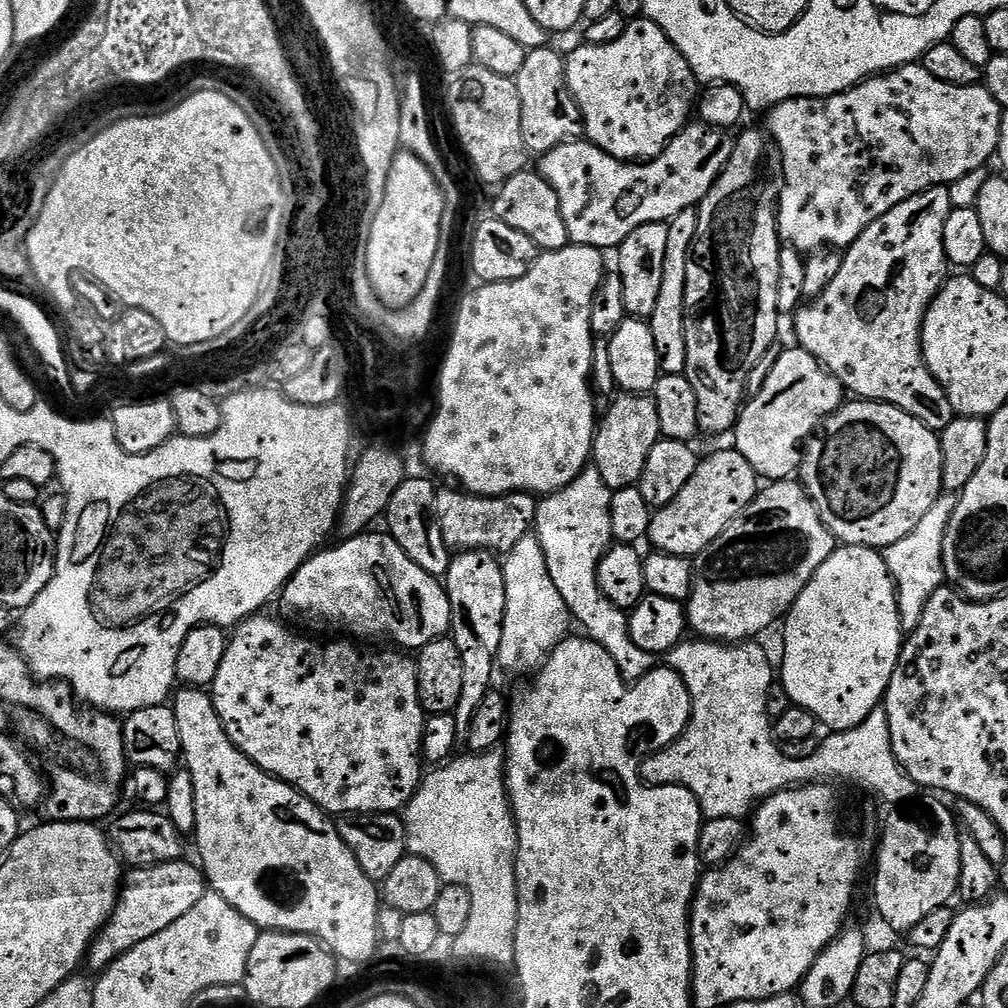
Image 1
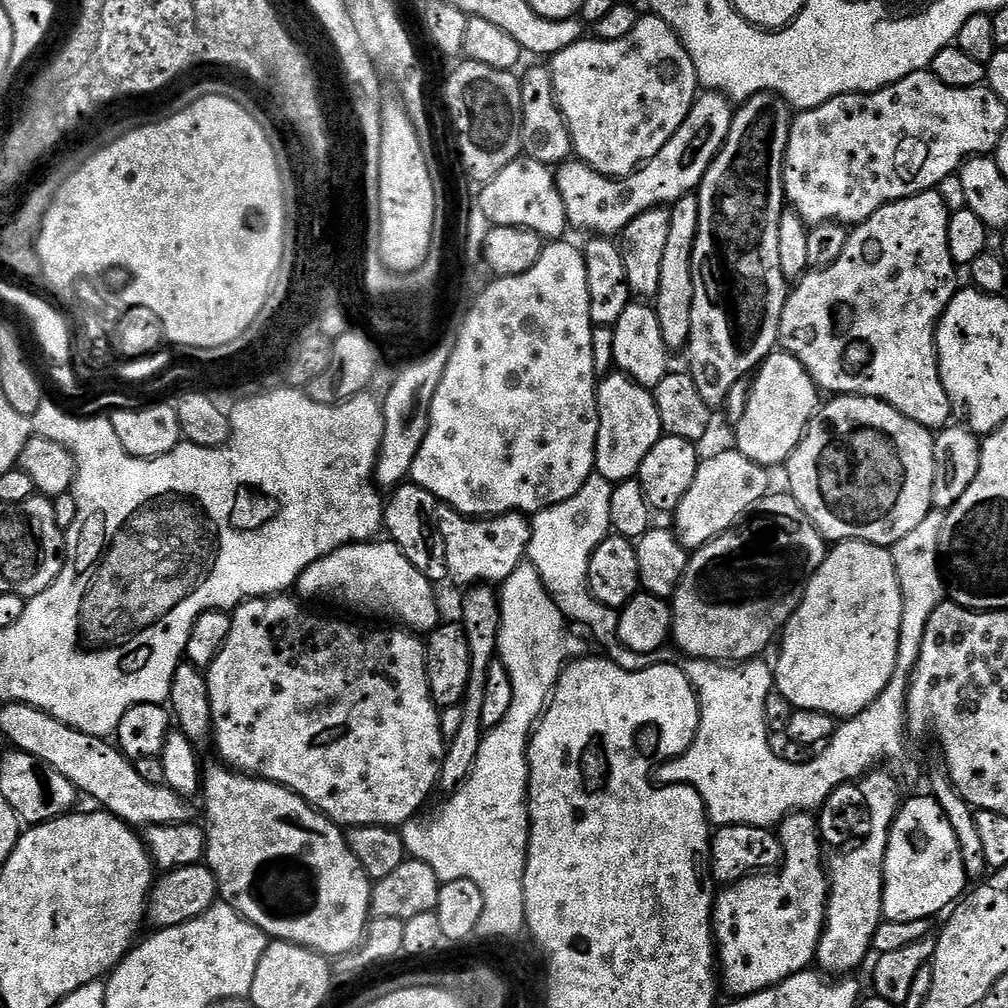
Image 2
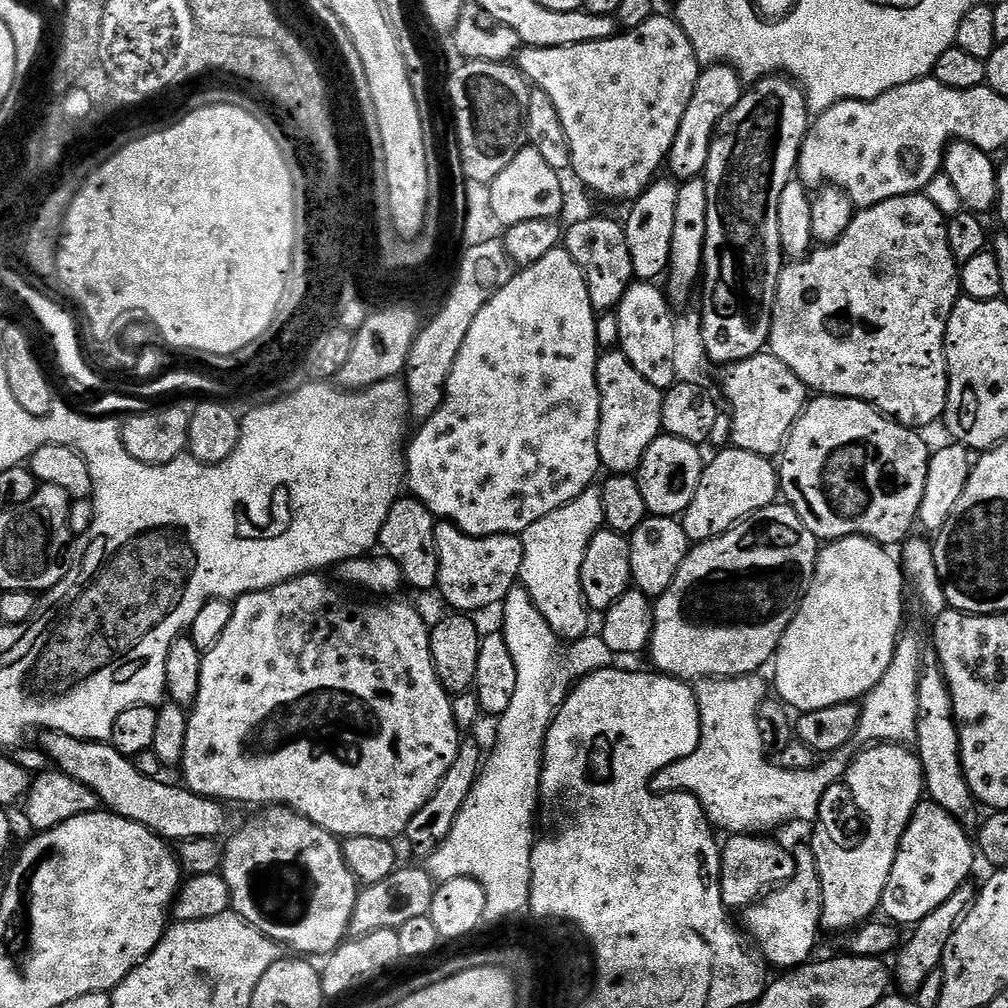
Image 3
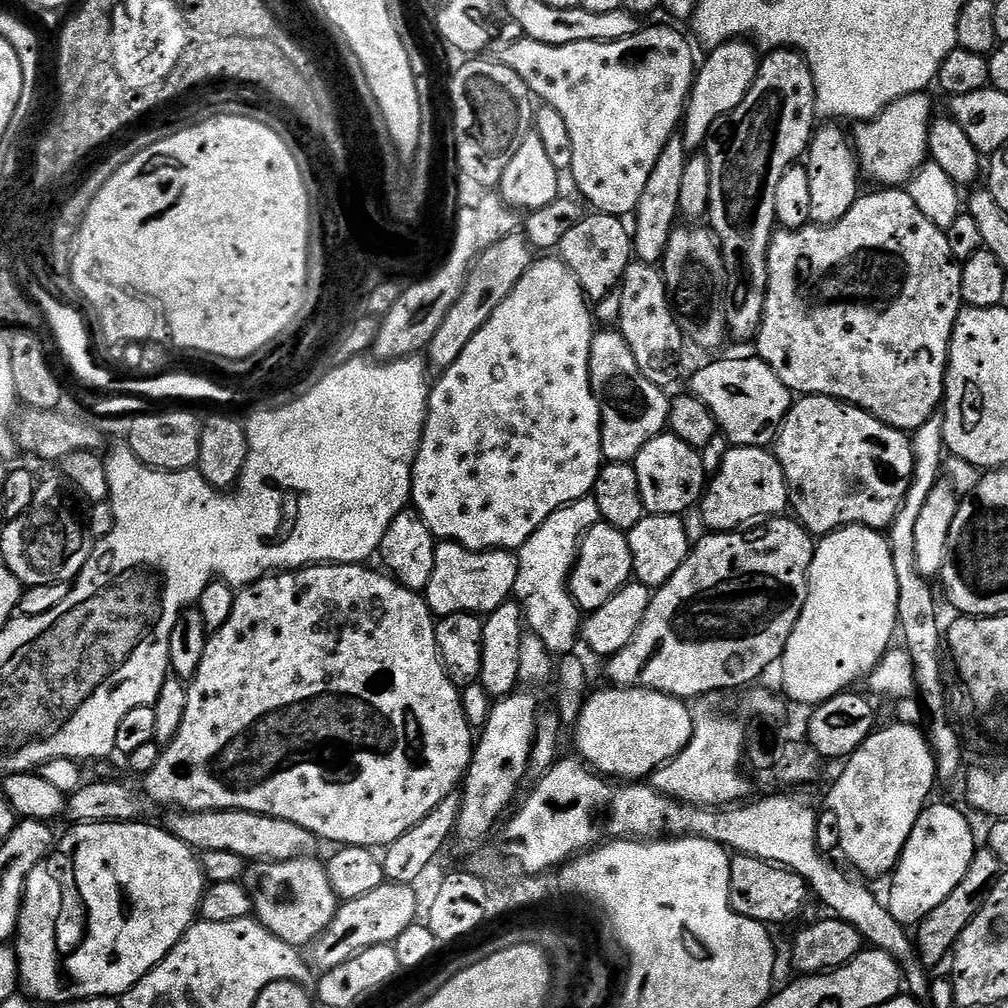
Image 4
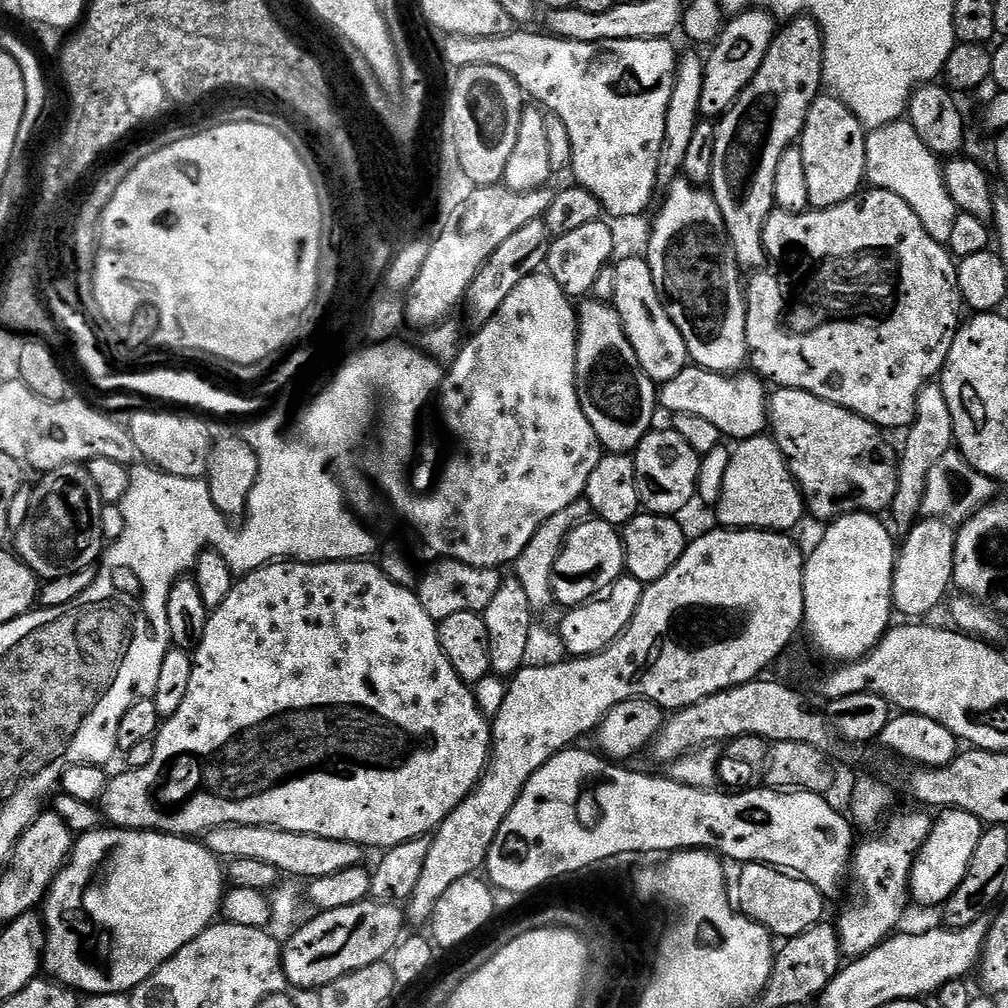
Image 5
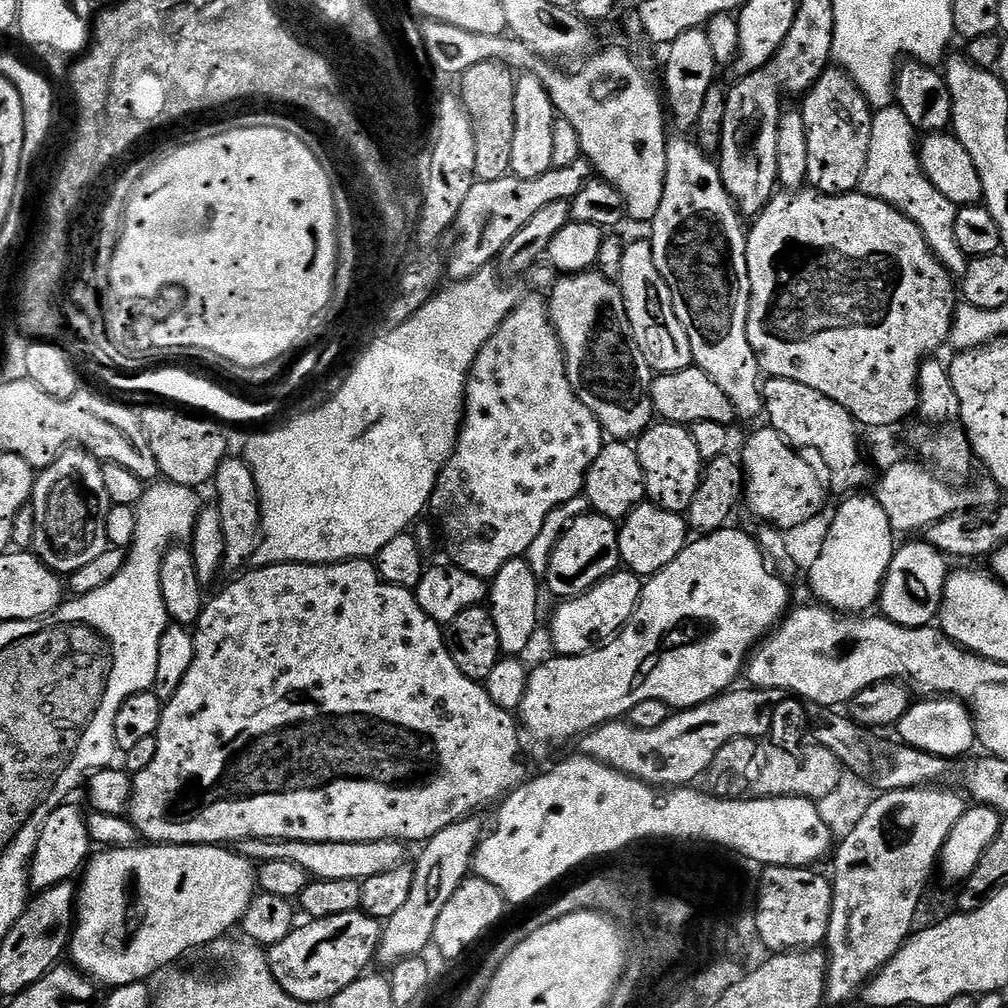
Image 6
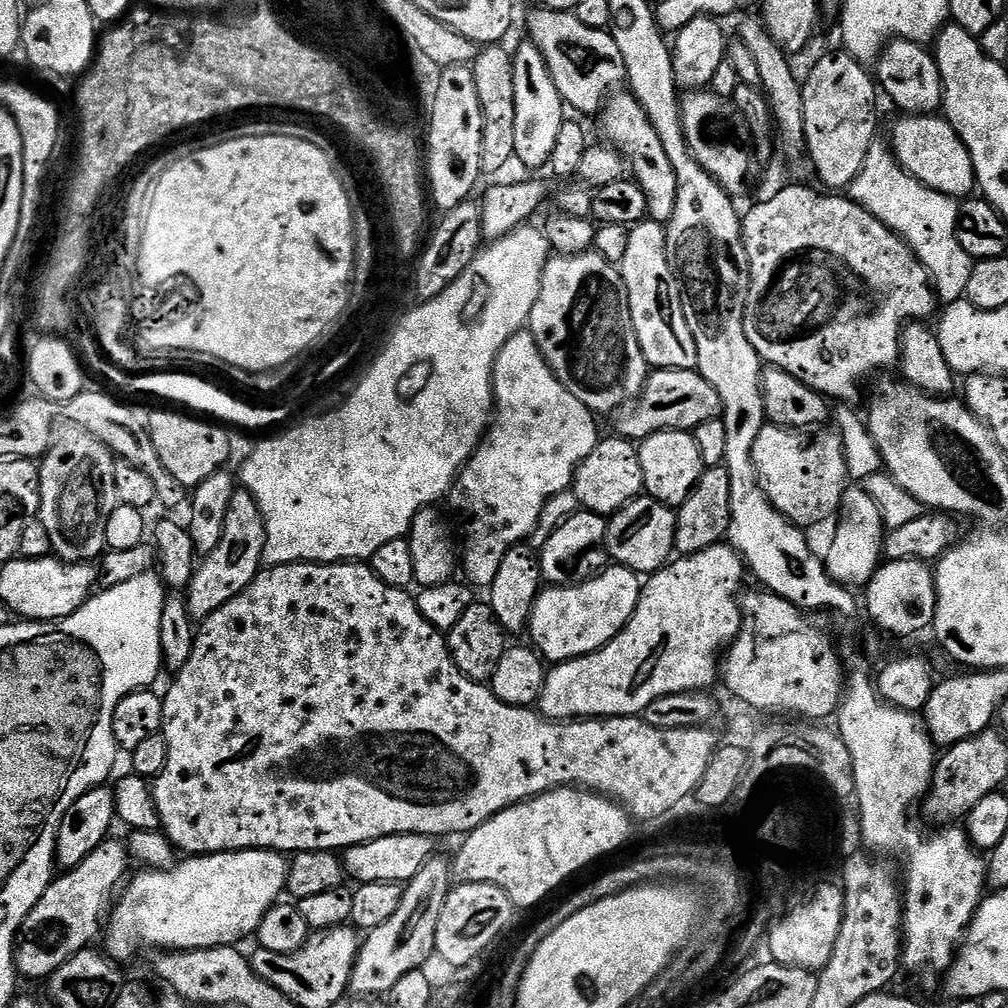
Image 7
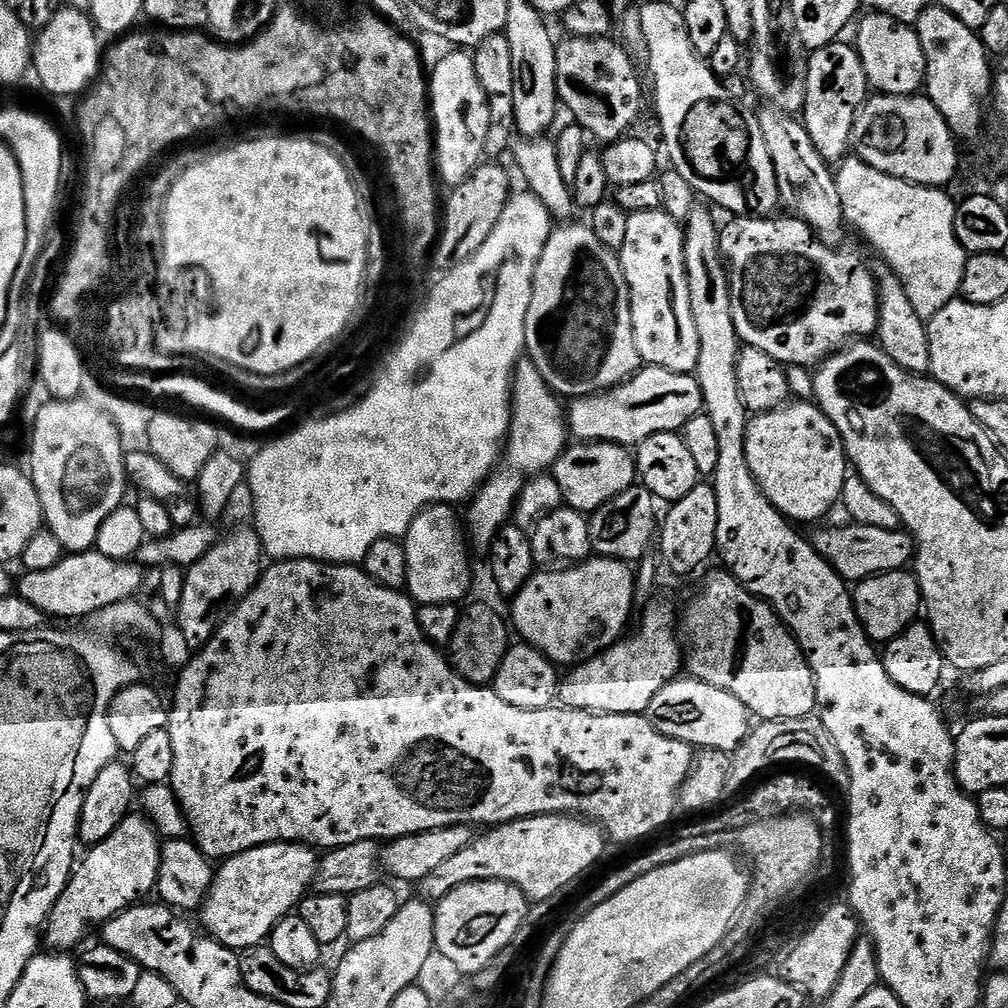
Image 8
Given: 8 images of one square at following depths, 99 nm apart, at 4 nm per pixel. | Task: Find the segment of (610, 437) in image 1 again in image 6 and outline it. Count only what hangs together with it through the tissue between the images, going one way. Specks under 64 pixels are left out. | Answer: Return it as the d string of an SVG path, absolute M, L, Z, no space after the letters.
M600 271L564 274L552 288L552 297L547 297L548 314L552 318L552 329L560 339L564 351L566 370L574 394L598 418L601 428L613 441L628 442L639 438L653 423L652 382L654 373L646 358L632 342L632 327L626 314L626 302L620 293L619 283L609 280Z

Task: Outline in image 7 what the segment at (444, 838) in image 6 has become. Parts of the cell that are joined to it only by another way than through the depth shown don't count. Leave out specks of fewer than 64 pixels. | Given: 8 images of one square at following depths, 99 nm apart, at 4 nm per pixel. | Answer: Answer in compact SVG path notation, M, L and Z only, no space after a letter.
M433 856L422 870L418 870L418 874L414 874L402 894L402 906L398 906L398 910L394 910L394 915L387 922L382 922L382 926L371 929L363 937L350 985L357 997L383 997L404 975L421 971L426 960L435 953L438 918L454 887L449 861L443 860L442 856Z

